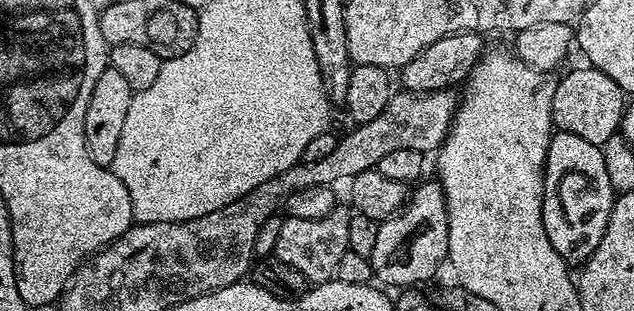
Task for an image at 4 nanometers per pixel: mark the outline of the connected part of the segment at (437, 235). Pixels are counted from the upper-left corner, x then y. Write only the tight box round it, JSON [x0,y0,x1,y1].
[370,179,448,290]

